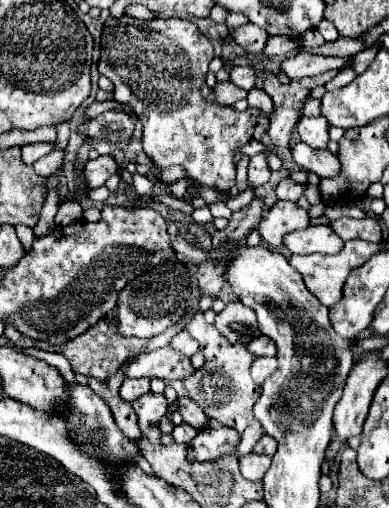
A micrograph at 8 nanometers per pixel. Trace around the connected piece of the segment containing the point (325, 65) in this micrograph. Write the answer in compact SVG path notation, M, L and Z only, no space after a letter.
M301 51L293 57L287 57L281 63L281 71L291 79L303 79L303 77L311 77L311 75L321 75L327 69L341 69L351 61L353 61L353 57L325 57L325 55Z

